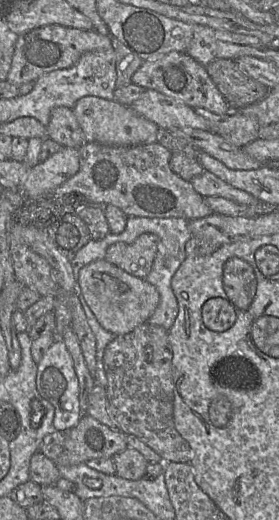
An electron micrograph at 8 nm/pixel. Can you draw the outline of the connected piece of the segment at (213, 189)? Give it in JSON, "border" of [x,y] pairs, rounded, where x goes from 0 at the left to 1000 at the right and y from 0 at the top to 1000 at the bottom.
{"border":[[[738,327],[692,342],[685,354],[695,365],[728,379],[799,379],[853,392],[889,396],[939,388],[900,373],[839,362]]]}

